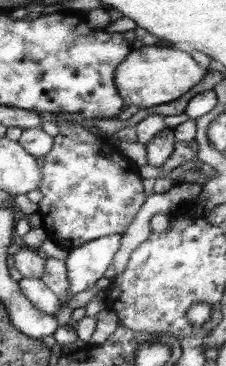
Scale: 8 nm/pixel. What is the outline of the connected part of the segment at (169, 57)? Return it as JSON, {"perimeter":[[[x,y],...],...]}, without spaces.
{"perimeter":[[[142,46],[128,55],[116,72],[116,85],[125,104],[139,109],[167,104],[182,97],[188,89],[198,85],[210,69],[204,69],[184,51],[163,46]]]}

